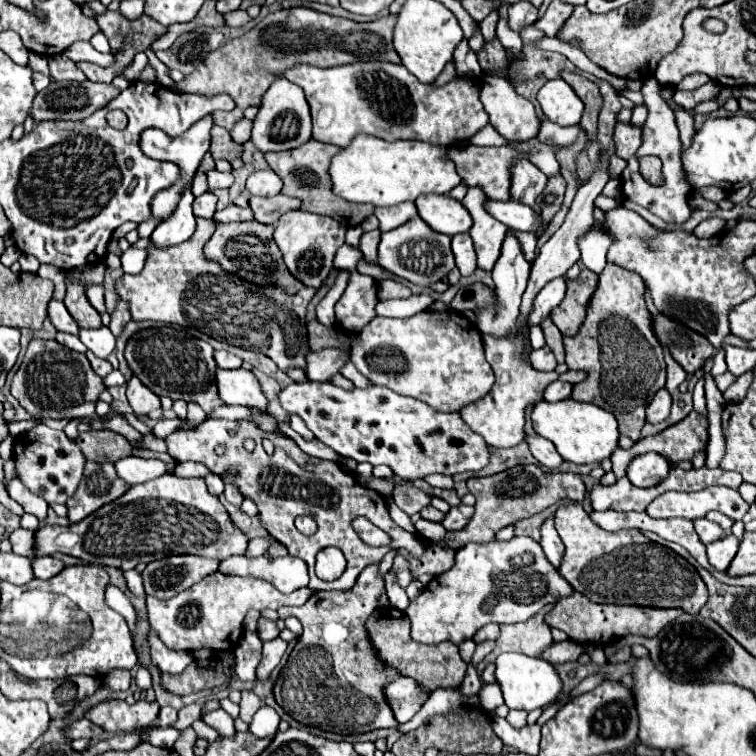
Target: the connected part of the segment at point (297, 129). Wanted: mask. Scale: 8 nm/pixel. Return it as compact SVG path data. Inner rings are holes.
M276 79L266 91L262 107L254 119L252 143L256 145L258 151L270 153L270 151L296 149L310 139L312 139L312 119L310 119L310 109L304 91L298 85L292 85L290 81Z

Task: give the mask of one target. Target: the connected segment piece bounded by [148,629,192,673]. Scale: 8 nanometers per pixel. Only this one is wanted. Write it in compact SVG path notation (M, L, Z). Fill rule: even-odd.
M152 629L148 633L148 647L150 647L150 659L152 659L152 663L162 673L182 673L188 667L188 663L192 661L190 653L168 649L160 641L160 637L156 635L156 631L152 631Z

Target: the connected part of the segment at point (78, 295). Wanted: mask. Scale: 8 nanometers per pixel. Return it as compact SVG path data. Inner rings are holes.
M66 277L66 297L64 305L78 323L80 329L98 329L100 323L100 313L90 305L90 301L84 295L84 287L80 281Z

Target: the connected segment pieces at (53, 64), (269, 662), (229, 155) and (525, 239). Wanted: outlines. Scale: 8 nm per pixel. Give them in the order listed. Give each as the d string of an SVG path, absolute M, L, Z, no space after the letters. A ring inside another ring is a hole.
M64 53L48 57L48 65L50 65L50 75L56 81L84 81L84 73Z
M280 637L264 643L262 661L260 661L260 665L258 665L258 679L260 679L260 681L264 681L264 679L272 673L272 669L280 663L286 647L288 647L288 643L286 643L284 639L280 639Z
M212 127L210 131L210 155L214 159L226 159L226 161L232 161L232 159L238 159L242 155L242 145L234 143L230 139L230 133L222 127Z
M512 229L512 233L514 233L514 237L516 237L516 241L518 241L518 245L520 245L522 253L524 253L524 257L528 261L532 261L534 253L536 253L536 237L534 237L534 233L518 233L514 229Z

